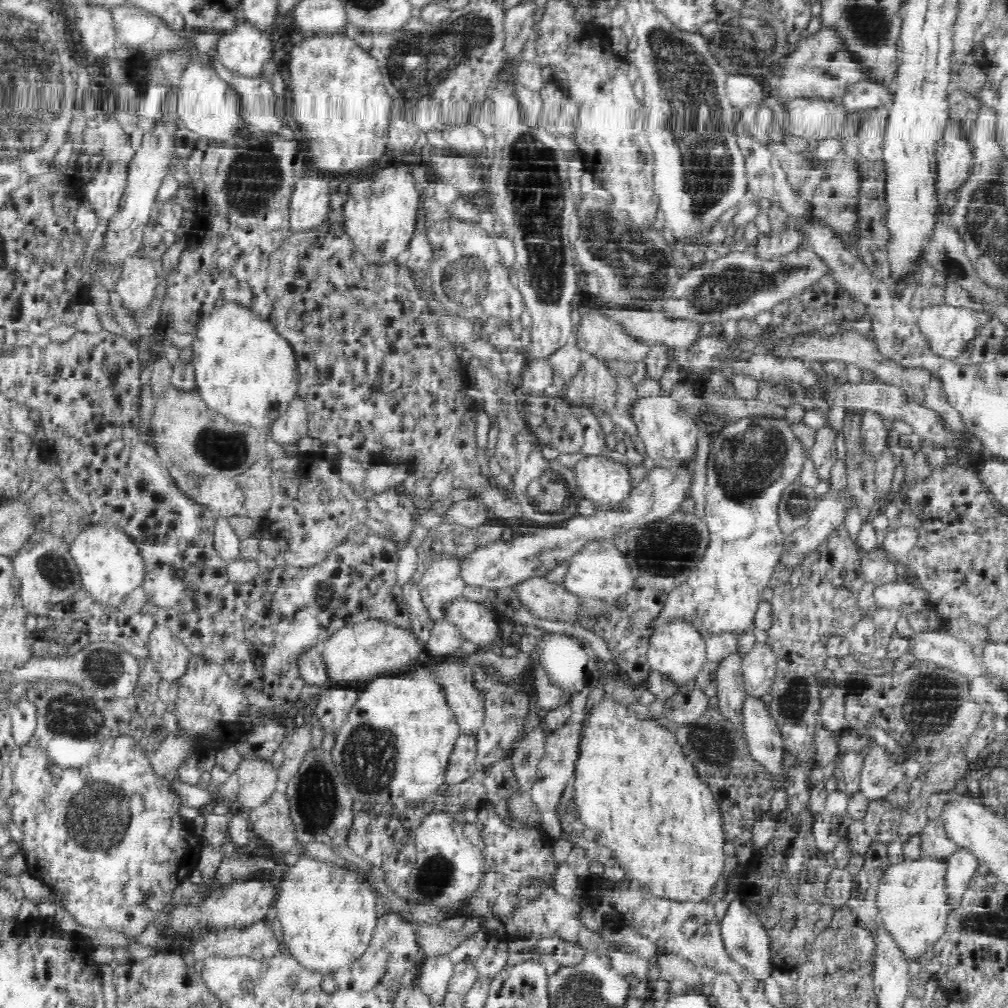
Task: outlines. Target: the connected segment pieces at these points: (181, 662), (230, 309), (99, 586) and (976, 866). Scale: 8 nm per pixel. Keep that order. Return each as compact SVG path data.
M156 622L148 638L148 661L156 665L162 679L175 683L186 672L192 653L164 623Z
M224 303L198 322L188 358L194 367L194 390L200 393L209 409L236 424L266 432L273 420L297 397L299 374L290 343L276 332L270 320L238 303Z
M100 522L86 526L70 542L69 551L78 567L81 589L95 602L111 609L120 606L120 600L139 591L144 578L144 559L136 544L116 525Z
M958 846L948 857L947 892L956 902L968 887L972 876L983 871L977 856L970 850Z

